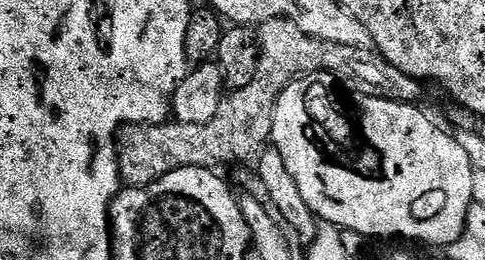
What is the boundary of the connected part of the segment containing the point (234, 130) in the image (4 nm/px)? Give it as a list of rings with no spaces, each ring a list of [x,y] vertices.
[[[291,19],[264,21],[256,34],[262,49],[256,77],[252,77],[244,89],[229,92],[223,98],[220,109],[216,109],[216,117],[212,117],[212,121],[200,125],[177,121],[136,123],[118,132],[118,178],[126,187],[147,187],[176,169],[222,169],[218,167],[226,167],[229,163],[242,165],[253,160],[271,142],[274,110],[280,93],[284,93],[287,85],[294,80],[318,75],[321,71],[335,75],[350,95],[380,97],[384,101],[397,103],[419,102],[419,80],[408,77],[408,73],[400,73],[400,69],[383,62],[371,50],[320,41],[304,33],[304,29],[300,29],[300,25]]]

